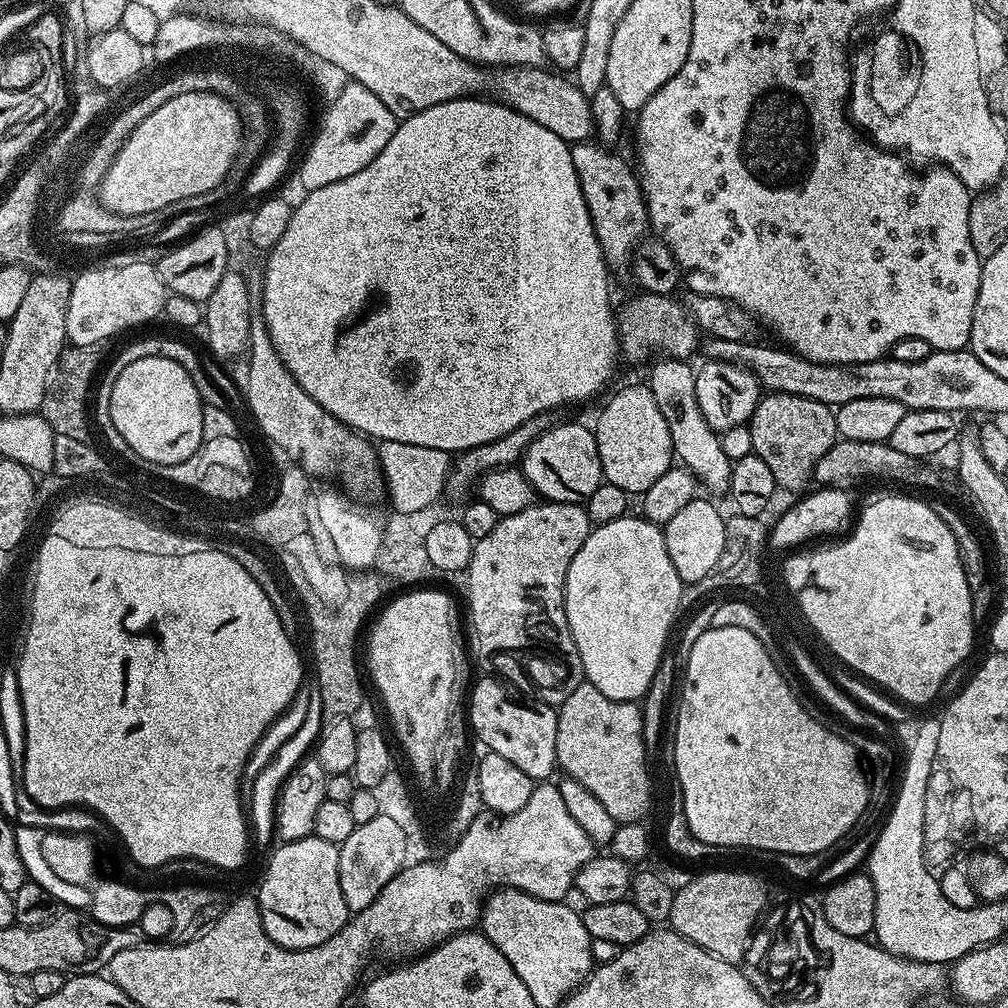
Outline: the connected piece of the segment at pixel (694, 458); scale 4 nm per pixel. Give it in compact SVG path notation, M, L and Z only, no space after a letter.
M660 358L646 379L646 386L654 394L654 402L658 402L658 410L662 410L666 426L670 426L670 442L675 459L696 477L703 489L705 487L722 496L727 493L733 461L728 460L724 453L720 445L721 437L709 426L706 418L702 418L702 410L698 410L698 396L694 394L695 381L693 365L688 365L680 358Z

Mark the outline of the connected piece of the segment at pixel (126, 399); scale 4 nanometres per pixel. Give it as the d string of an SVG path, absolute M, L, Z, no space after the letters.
M147 356L138 358L138 362L130 362L130 366L126 366L122 374L118 374L110 395L110 417L115 429L135 453L156 464L184 463L199 451L206 436L204 412L206 413L206 405L200 399L190 374L186 374L186 370L178 366L178 362L165 356Z

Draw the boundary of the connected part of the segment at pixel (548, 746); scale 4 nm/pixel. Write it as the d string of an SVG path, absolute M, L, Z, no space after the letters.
M480 680L472 688L472 705L468 708L468 716L472 719L471 731L474 736L476 731L477 738L485 744L483 747L487 751L502 754L502 758L514 762L514 766L518 766L518 770L522 770L522 774L529 776L533 782L544 782L558 768L558 712L553 705L532 700L511 696L496 680Z

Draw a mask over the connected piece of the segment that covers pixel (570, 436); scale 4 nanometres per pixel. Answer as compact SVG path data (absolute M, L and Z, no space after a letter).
M556 424L544 429L530 446L524 451L522 457L522 471L535 490L537 497L553 504L584 504L598 490L600 484L605 483L602 462L598 458L598 442L595 431L584 424Z

